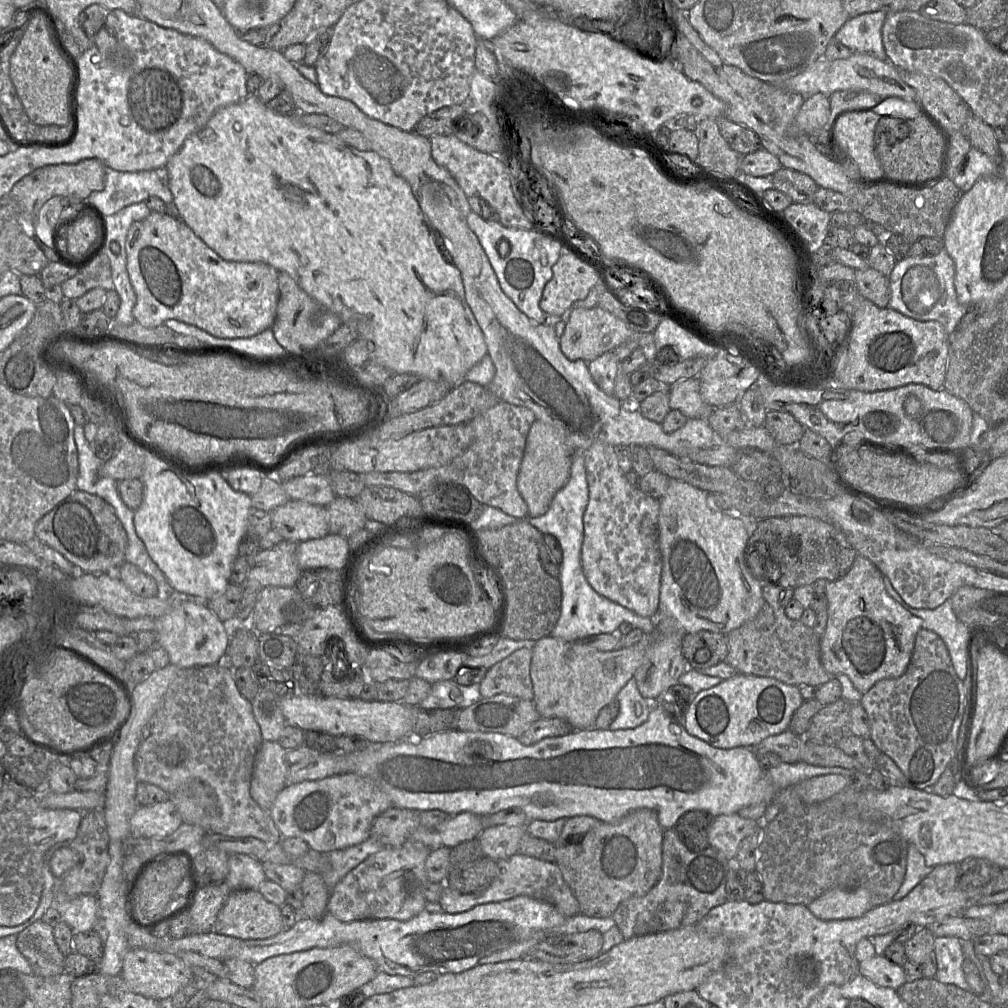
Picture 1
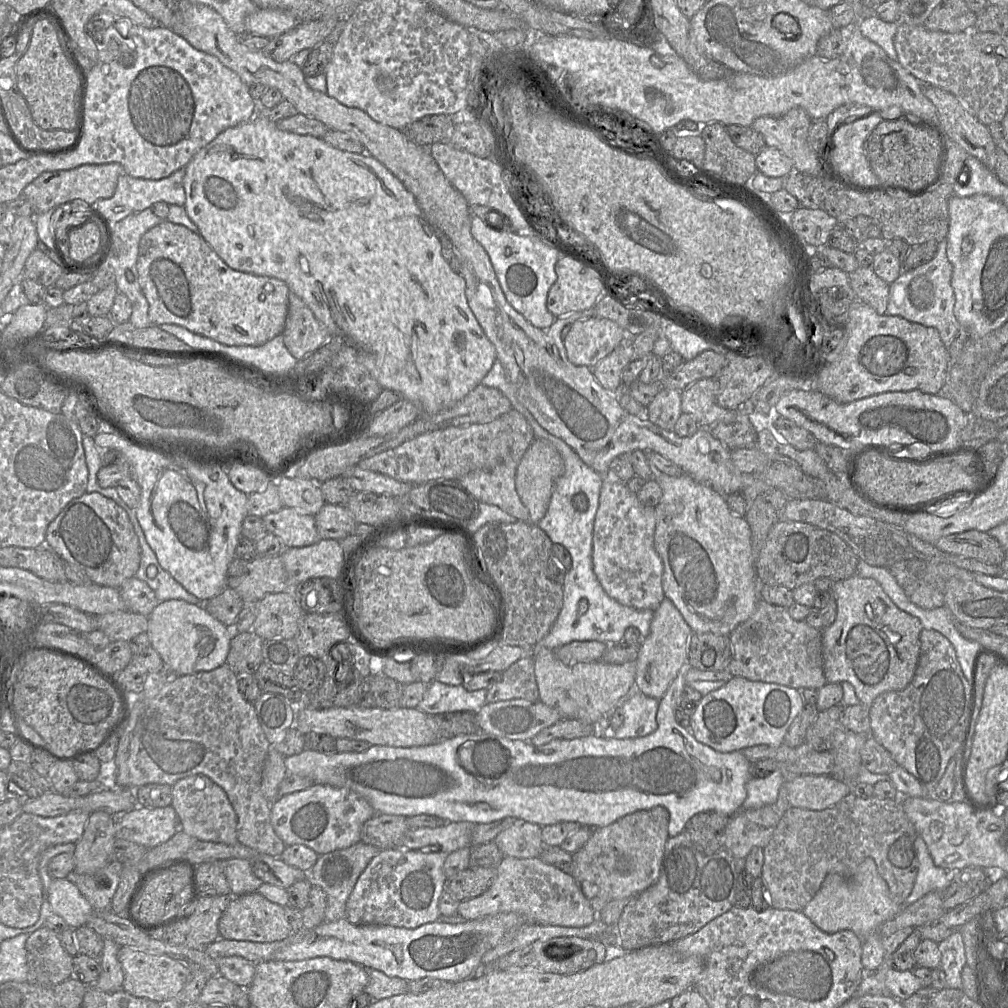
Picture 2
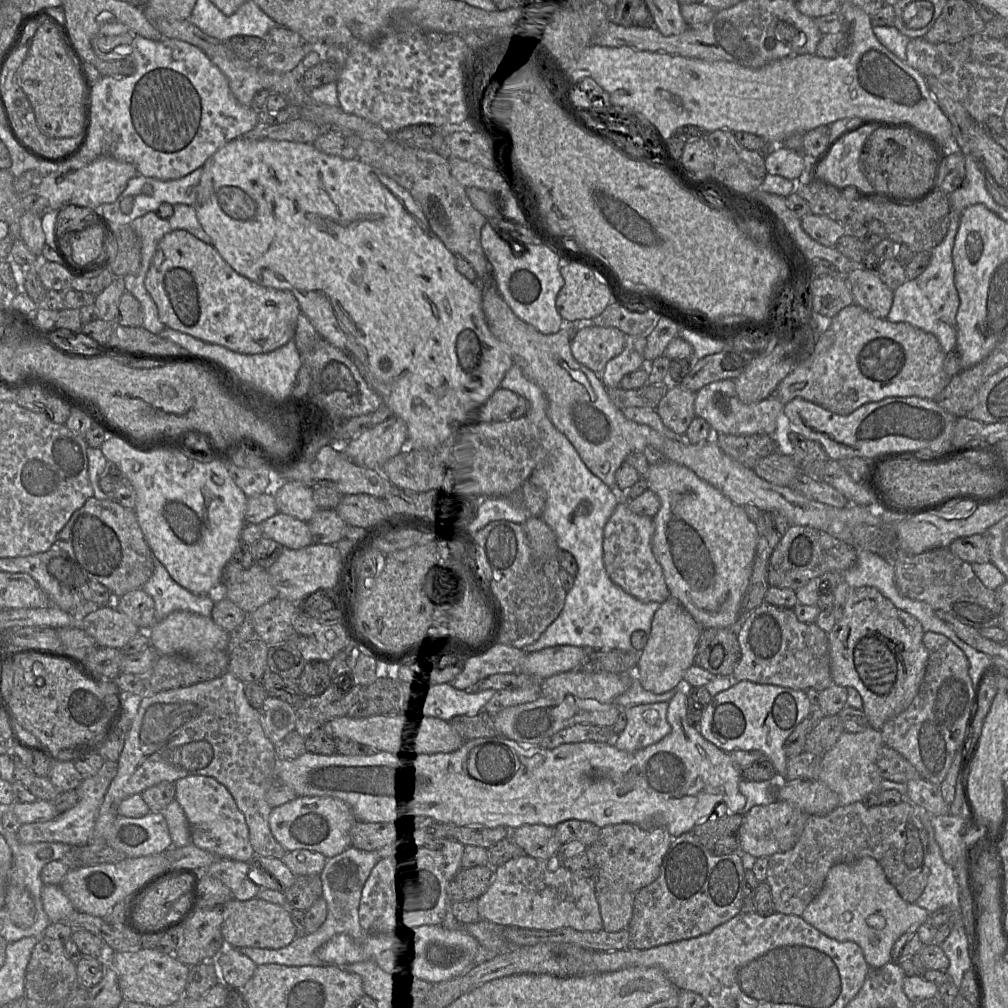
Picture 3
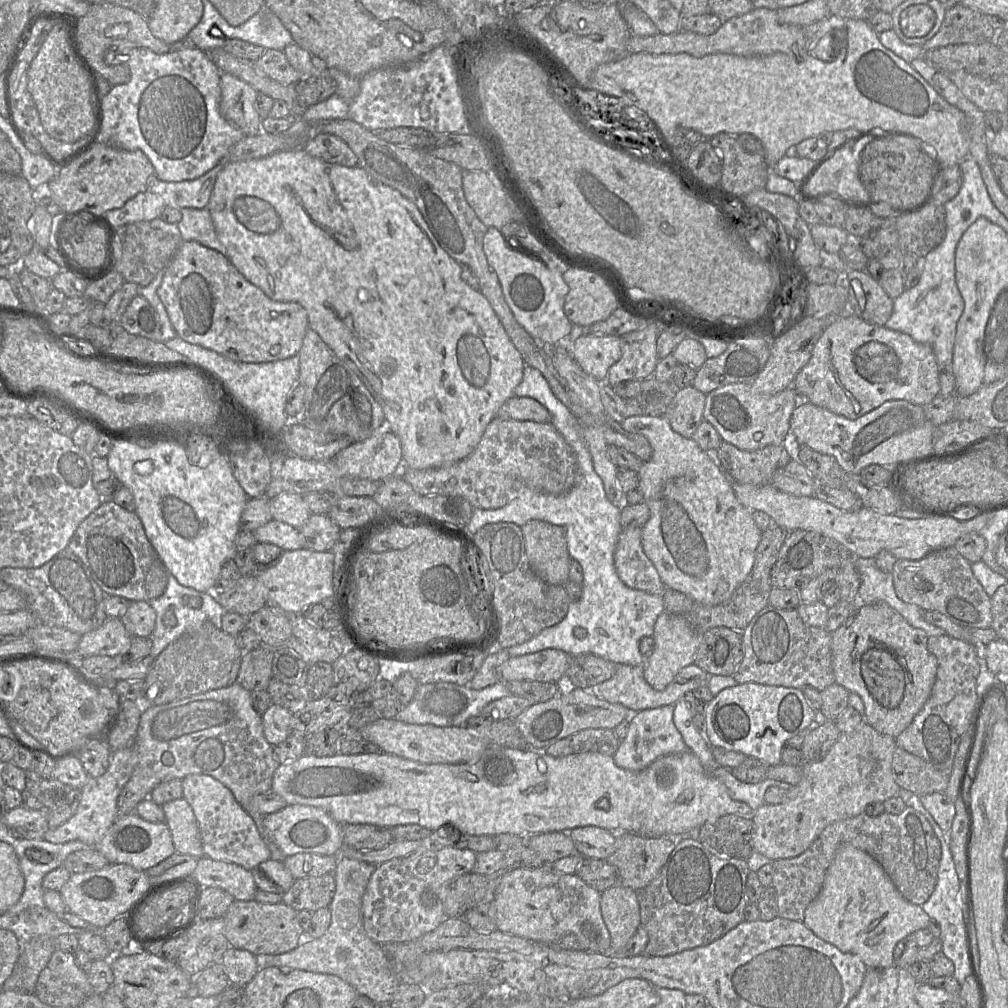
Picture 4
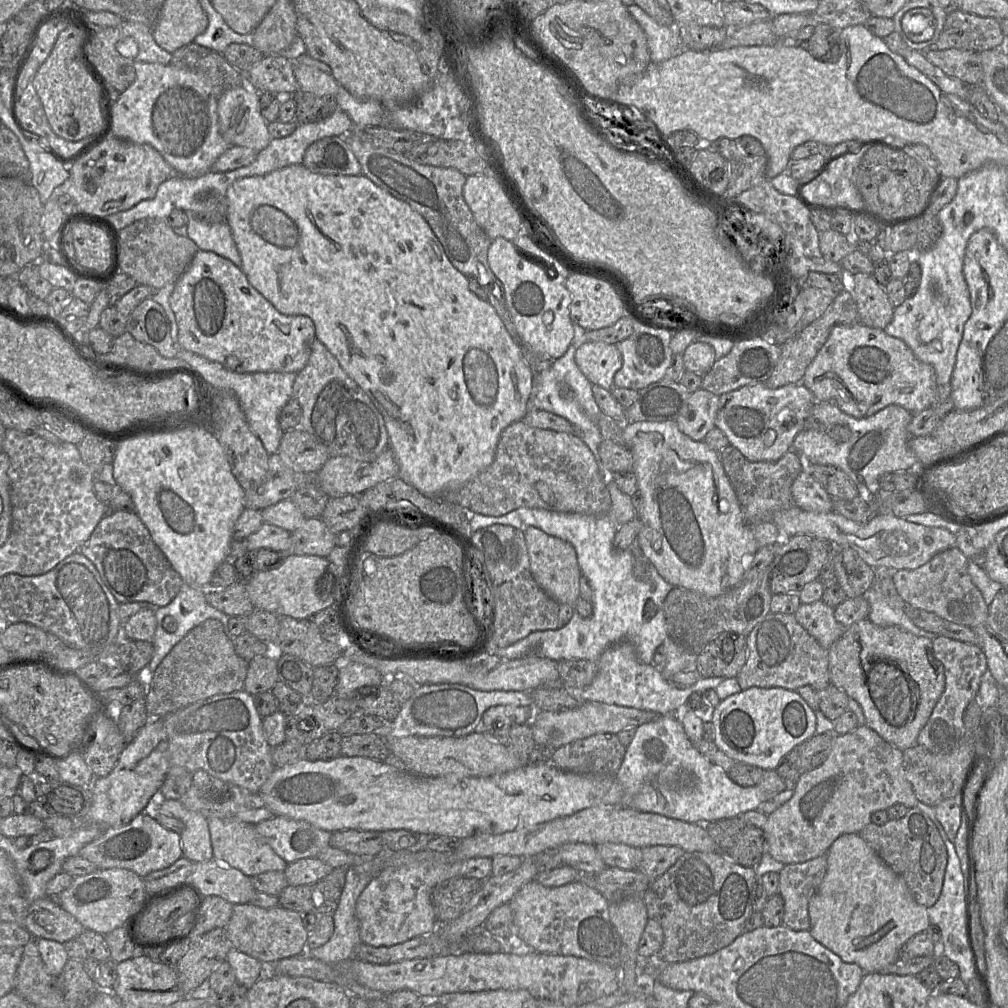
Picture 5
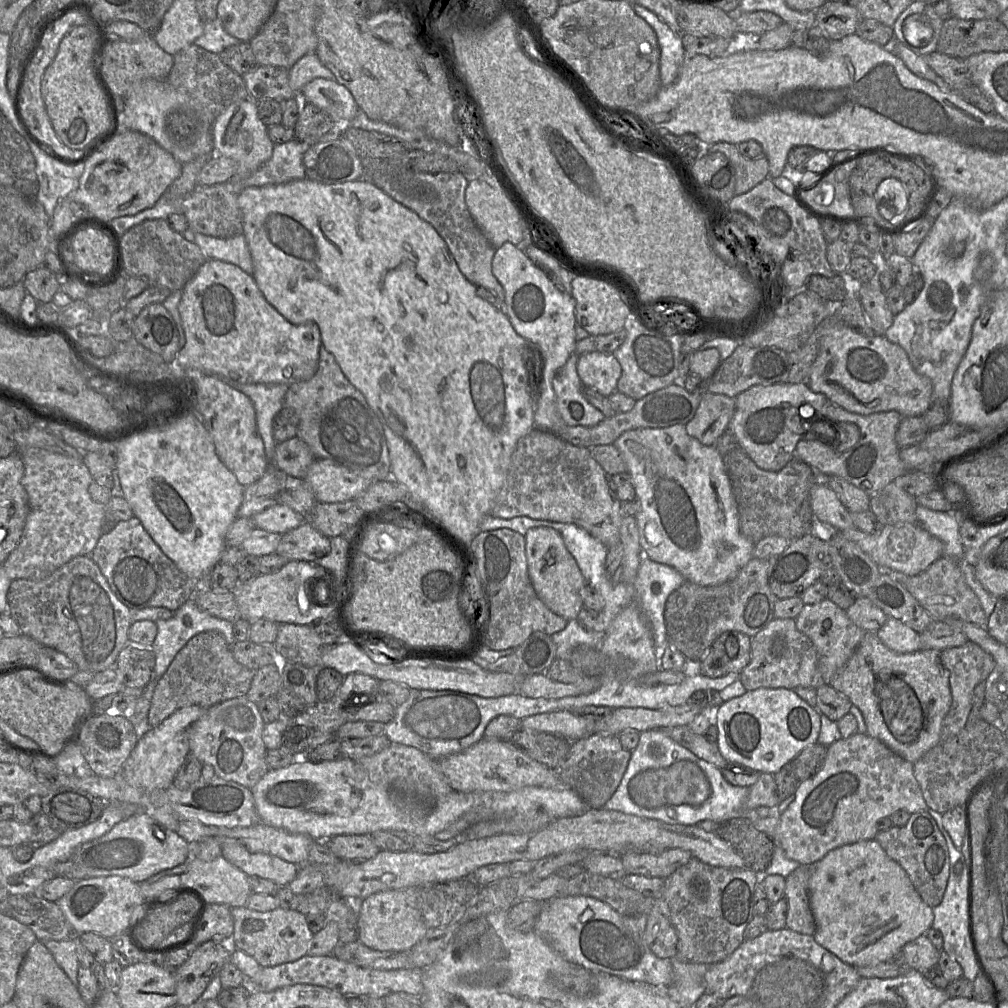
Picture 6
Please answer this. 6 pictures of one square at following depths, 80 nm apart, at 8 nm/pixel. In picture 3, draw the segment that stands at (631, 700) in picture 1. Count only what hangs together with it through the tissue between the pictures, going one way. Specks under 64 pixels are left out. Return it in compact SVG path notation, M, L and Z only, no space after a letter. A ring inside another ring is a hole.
M667 702L639 704L624 709L627 724L625 729L617 734L615 746L619 750L634 753L659 742L671 731L671 726L667 721L667 709Z

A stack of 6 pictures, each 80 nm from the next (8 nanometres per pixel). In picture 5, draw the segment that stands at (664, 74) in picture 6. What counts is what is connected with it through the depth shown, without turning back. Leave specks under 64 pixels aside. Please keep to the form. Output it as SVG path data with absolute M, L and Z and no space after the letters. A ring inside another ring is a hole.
M635 4L628 5L627 10L638 22L646 35L652 64L666 61L679 54L681 49L684 49L674 27L658 24Z

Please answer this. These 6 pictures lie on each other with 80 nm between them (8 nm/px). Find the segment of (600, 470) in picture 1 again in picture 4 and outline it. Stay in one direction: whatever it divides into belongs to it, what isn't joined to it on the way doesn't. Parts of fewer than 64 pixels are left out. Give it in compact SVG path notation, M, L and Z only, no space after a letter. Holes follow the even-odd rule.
M623 528L620 531L614 551L615 569L621 581L629 588L662 594L667 587L643 551L641 528Z

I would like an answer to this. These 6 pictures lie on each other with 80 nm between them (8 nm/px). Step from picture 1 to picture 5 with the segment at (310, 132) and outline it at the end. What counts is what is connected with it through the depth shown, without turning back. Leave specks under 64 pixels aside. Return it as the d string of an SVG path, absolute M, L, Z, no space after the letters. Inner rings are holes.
M303 164L287 166L262 176L239 179L229 186L226 198L226 223L241 256L241 270L251 285L280 313L304 315L312 319L316 338L365 392L383 417L389 447L399 466L399 477L426 496L438 496L462 487L488 468L494 460L502 431L510 424L521 421L528 412L533 372L524 359L522 348L510 336L495 309L488 301L470 291L468 278L452 265L426 220L408 203L381 189L363 174L321 175Z

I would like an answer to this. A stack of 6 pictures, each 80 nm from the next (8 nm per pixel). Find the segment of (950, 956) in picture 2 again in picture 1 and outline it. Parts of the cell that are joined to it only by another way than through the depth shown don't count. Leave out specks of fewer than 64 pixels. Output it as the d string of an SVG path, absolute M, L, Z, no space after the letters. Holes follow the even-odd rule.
M951 936L935 937L934 954L937 962L934 979L970 991L962 969L964 952L961 940Z

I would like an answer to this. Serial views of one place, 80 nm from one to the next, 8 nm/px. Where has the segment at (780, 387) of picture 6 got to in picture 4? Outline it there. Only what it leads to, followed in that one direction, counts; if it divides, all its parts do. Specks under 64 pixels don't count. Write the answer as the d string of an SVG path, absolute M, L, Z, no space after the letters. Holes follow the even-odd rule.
M750 383L728 384L706 394L703 419L717 430L723 441L741 450L752 451L783 443L791 415L800 402L801 396L793 387L773 396L759 396L752 392Z

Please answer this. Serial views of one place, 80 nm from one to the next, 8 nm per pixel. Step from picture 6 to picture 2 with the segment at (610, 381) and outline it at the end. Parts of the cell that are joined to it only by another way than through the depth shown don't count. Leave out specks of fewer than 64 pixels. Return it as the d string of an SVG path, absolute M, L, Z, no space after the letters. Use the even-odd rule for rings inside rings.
M590 317L570 325L564 346L572 364L592 368L626 339L631 337L617 323Z

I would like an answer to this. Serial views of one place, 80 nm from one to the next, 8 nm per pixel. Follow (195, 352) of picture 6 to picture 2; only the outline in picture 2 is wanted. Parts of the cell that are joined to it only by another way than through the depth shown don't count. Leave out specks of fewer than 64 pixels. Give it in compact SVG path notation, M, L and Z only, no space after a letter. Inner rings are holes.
M163 220L140 239L137 259L139 284L149 303L152 325L177 324L229 346L259 346L282 334L289 304L288 285L281 279L234 270L204 238L181 224Z

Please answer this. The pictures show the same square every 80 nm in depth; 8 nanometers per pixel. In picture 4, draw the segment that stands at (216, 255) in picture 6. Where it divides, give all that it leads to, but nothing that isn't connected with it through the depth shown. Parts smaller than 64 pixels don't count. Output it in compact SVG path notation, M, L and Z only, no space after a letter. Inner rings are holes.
M183 208L182 218L177 224L183 241L197 241L226 256L226 249L220 242L208 209Z

